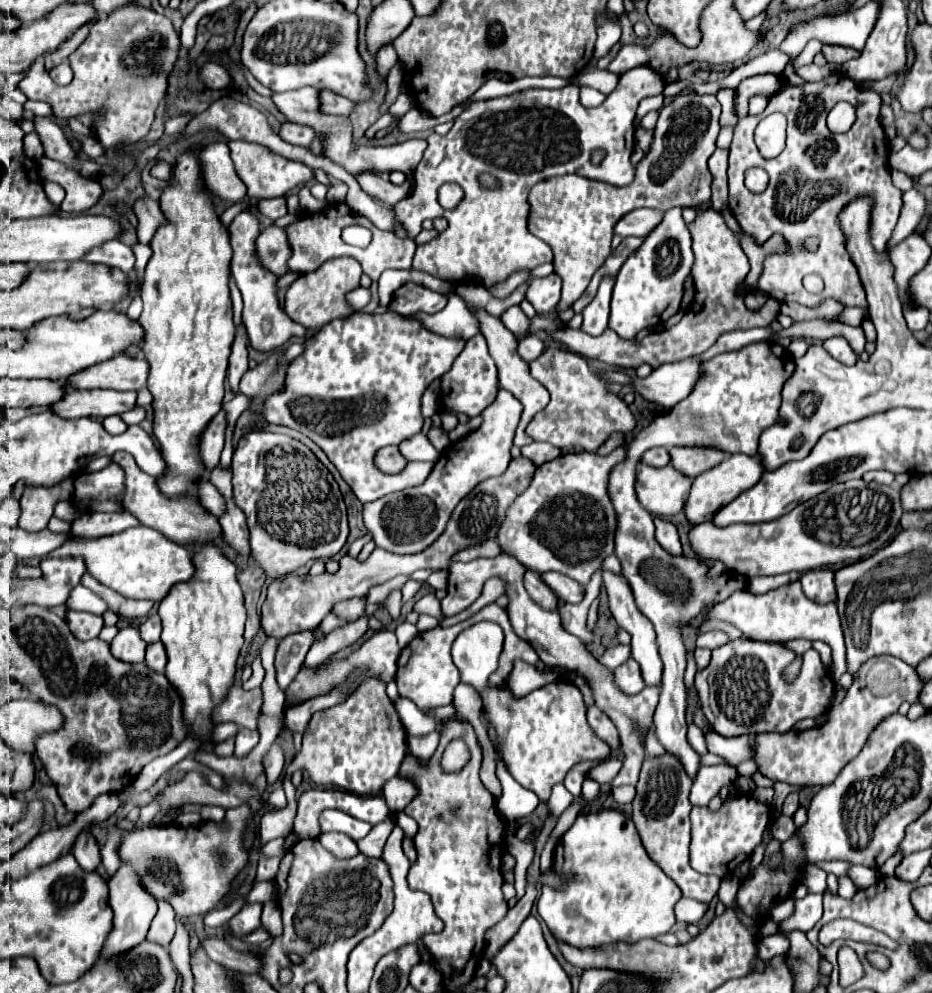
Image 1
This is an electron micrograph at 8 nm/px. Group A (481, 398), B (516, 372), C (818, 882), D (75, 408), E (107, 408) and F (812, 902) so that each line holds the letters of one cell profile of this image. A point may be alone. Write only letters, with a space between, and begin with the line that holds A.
A
B
C
D E
F

